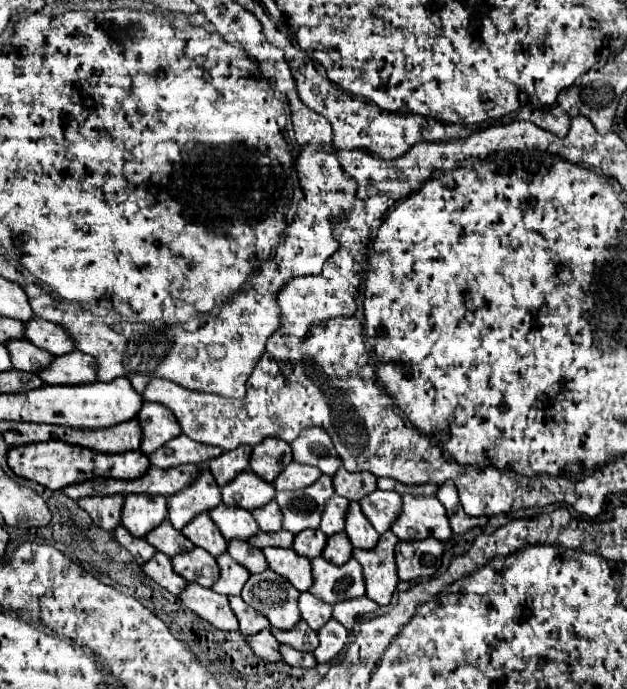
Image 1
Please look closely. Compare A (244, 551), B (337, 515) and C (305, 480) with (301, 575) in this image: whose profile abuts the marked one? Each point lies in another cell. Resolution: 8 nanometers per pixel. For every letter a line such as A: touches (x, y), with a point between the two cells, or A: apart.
A: touches (265, 559)
B: apart
C: apart

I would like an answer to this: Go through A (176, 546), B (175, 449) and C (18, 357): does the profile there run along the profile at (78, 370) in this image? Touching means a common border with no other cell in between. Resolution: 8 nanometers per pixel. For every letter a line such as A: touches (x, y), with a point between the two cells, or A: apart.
A: apart
B: apart
C: touches (48, 367)

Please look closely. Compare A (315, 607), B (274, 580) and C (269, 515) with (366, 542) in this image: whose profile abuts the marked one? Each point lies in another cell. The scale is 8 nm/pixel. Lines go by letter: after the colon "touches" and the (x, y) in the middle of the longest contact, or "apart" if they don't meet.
A: apart
B: apart
C: apart

